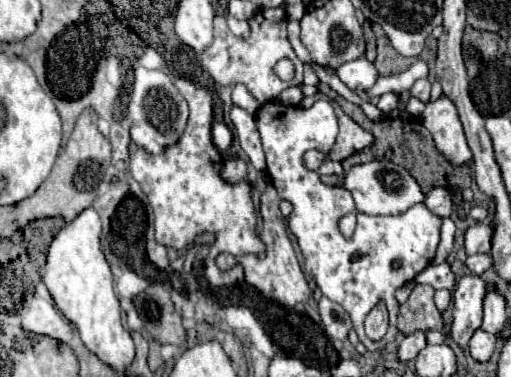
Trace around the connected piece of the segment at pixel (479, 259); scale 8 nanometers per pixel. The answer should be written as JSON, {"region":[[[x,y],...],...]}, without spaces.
{"region":[[[473,254],[467,258],[467,268],[475,274],[483,274],[493,266],[493,258],[489,254]]]}

